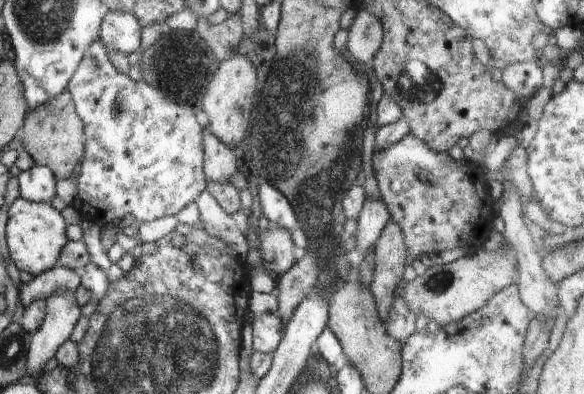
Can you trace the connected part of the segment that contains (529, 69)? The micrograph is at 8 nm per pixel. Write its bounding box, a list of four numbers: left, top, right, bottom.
[501,61,542,99]

